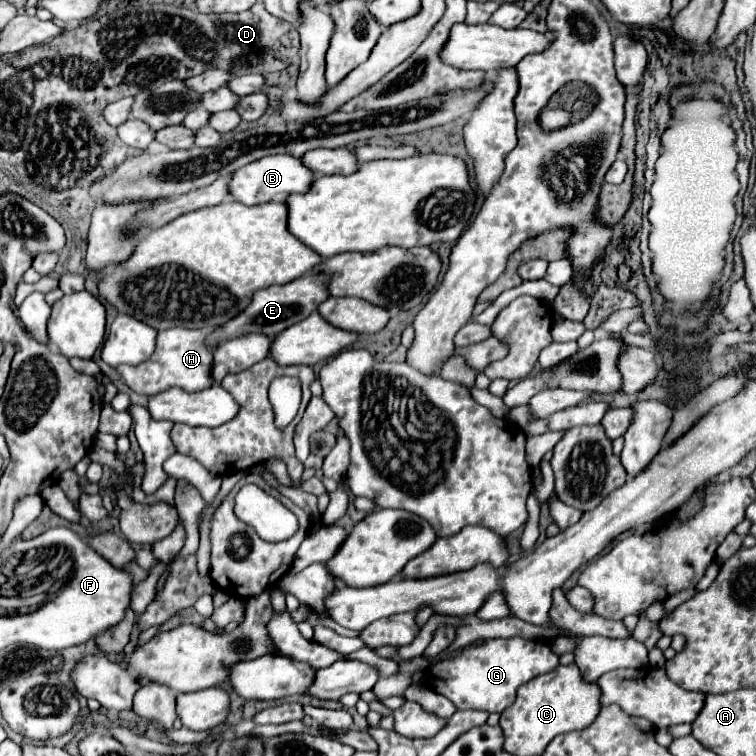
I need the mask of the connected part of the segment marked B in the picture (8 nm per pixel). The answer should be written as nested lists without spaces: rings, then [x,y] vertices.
[[[262,157],[232,175],[230,193],[244,205],[260,205],[268,201],[284,201],[292,193],[308,193],[316,175],[296,157]]]

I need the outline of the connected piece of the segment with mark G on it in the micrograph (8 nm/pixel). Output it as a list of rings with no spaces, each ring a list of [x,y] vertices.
[[[484,639],[480,645],[464,647],[456,657],[440,661],[426,671],[430,687],[446,695],[456,709],[478,709],[488,713],[502,713],[516,699],[516,689],[530,679],[556,669],[558,655],[552,653],[550,643],[544,639]]]

